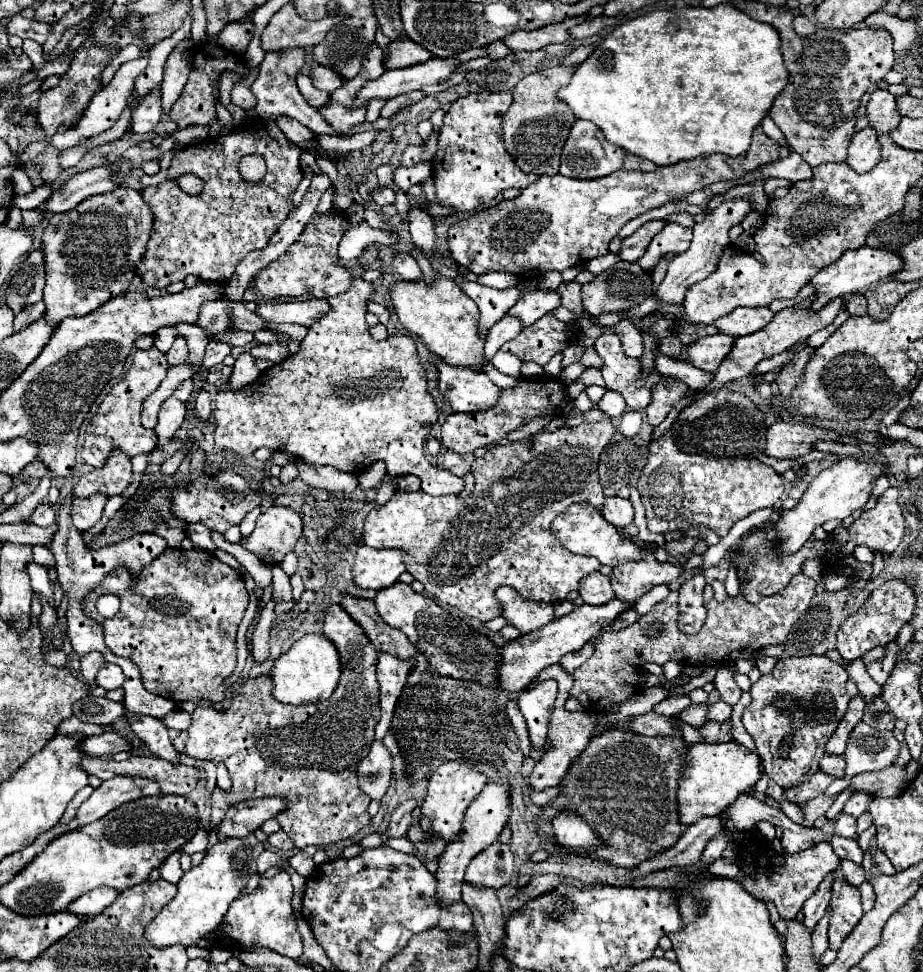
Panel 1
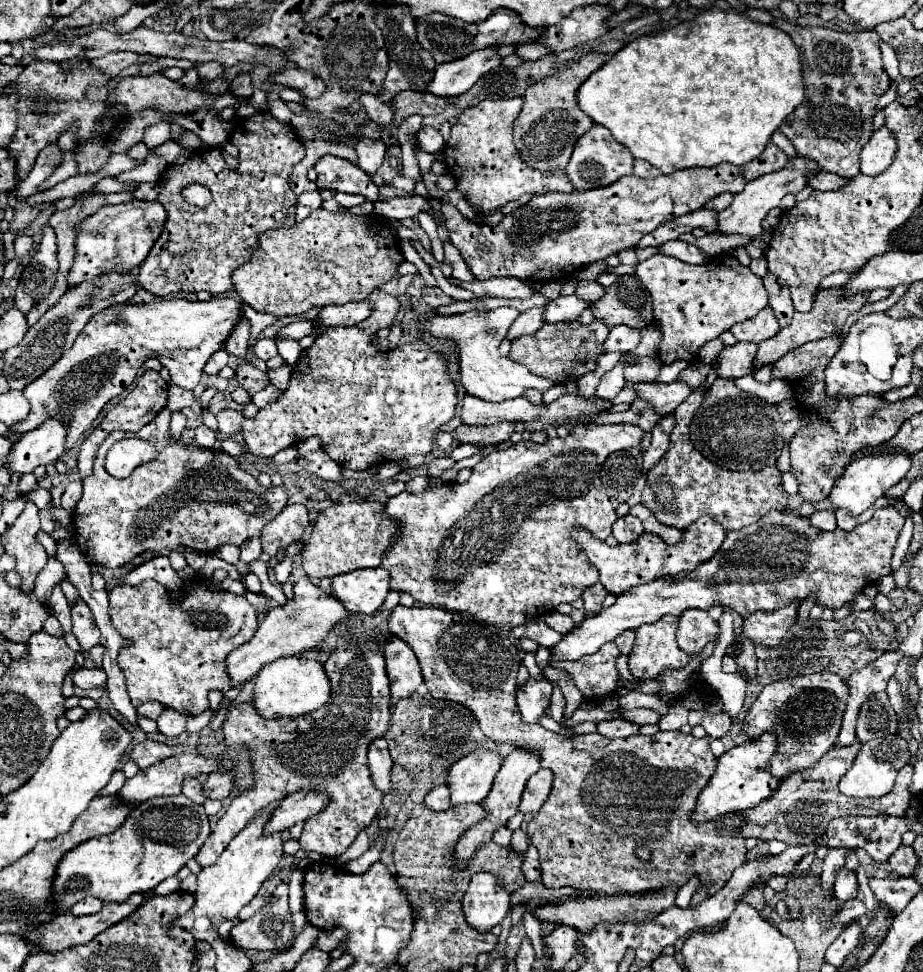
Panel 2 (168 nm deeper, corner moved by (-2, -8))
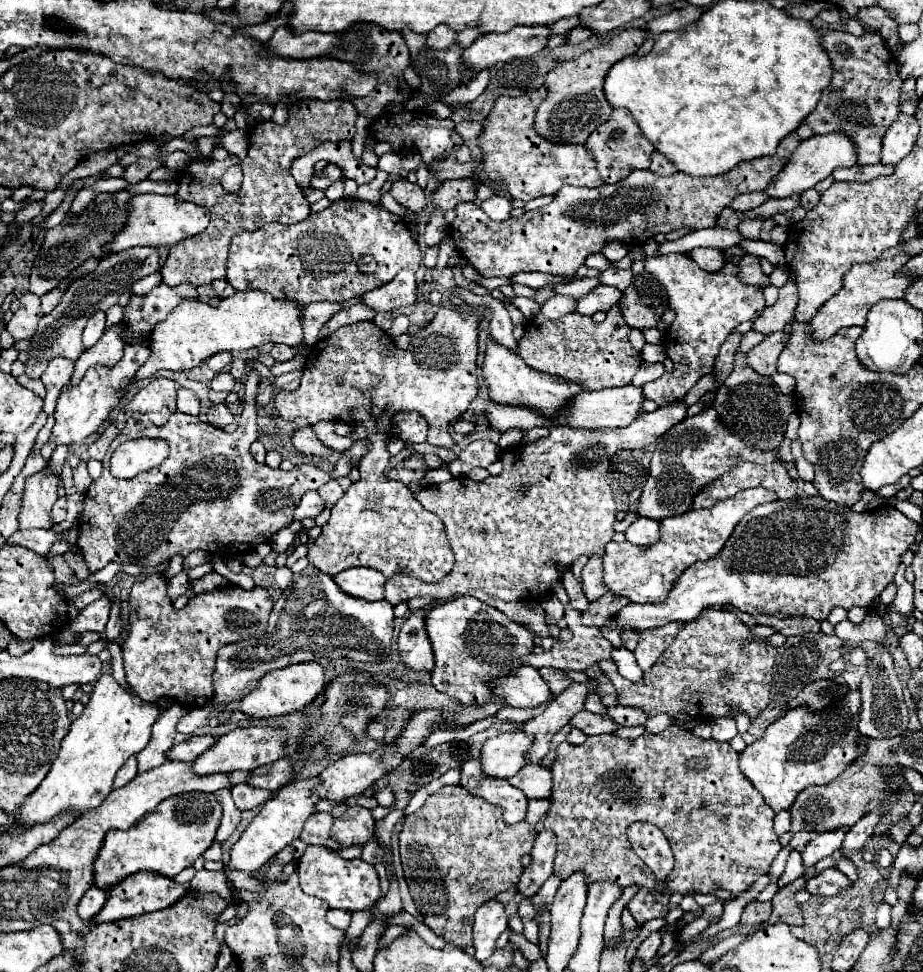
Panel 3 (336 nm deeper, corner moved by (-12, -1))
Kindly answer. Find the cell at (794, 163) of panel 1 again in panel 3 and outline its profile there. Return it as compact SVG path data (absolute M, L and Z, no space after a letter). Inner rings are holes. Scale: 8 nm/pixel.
M874 164L874 166L852 166L852 168L840 168L832 174L834 180L842 182L868 182L876 176L888 176L894 172L894 166L884 166L884 164Z

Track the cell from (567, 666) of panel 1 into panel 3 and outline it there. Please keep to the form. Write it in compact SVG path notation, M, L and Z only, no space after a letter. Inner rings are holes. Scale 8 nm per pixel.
M540 668L540 676L548 682L548 688L552 688L554 696L564 692L572 684L572 680L562 670L556 670L556 668Z

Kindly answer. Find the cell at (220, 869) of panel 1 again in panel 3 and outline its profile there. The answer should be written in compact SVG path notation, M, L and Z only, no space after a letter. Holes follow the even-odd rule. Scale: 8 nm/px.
M306 778L306 780L290 782L288 786L278 790L278 794L262 806L262 810L254 816L254 820L248 824L248 828L240 836L240 840L232 846L228 866L242 868L244 872L252 874L252 872L260 870L260 866L268 864L268 860L272 856L276 856L276 852L280 852L284 846L292 844L300 836L304 822L314 814L314 806L322 800L320 796L314 794L316 784L320 784L320 778Z

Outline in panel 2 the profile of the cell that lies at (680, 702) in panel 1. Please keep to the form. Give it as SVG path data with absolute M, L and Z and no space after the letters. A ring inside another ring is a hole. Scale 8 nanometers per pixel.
M632 709L632 711L622 711L622 717L636 723L636 725L648 725L648 723L658 723L662 715L654 709Z

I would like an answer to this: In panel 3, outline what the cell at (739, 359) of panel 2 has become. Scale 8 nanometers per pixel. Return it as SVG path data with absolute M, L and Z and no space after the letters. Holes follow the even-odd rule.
M776 332L766 336L764 342L760 342L748 352L748 364L762 376L776 374L776 362L786 344L788 344L786 332Z

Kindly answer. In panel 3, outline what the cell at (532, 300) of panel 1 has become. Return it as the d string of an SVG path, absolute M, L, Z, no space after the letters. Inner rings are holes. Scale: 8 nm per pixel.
M598 286L590 294L582 296L578 300L576 312L582 316L592 316L594 312L608 312L612 306L616 306L622 298L622 292L614 286Z

